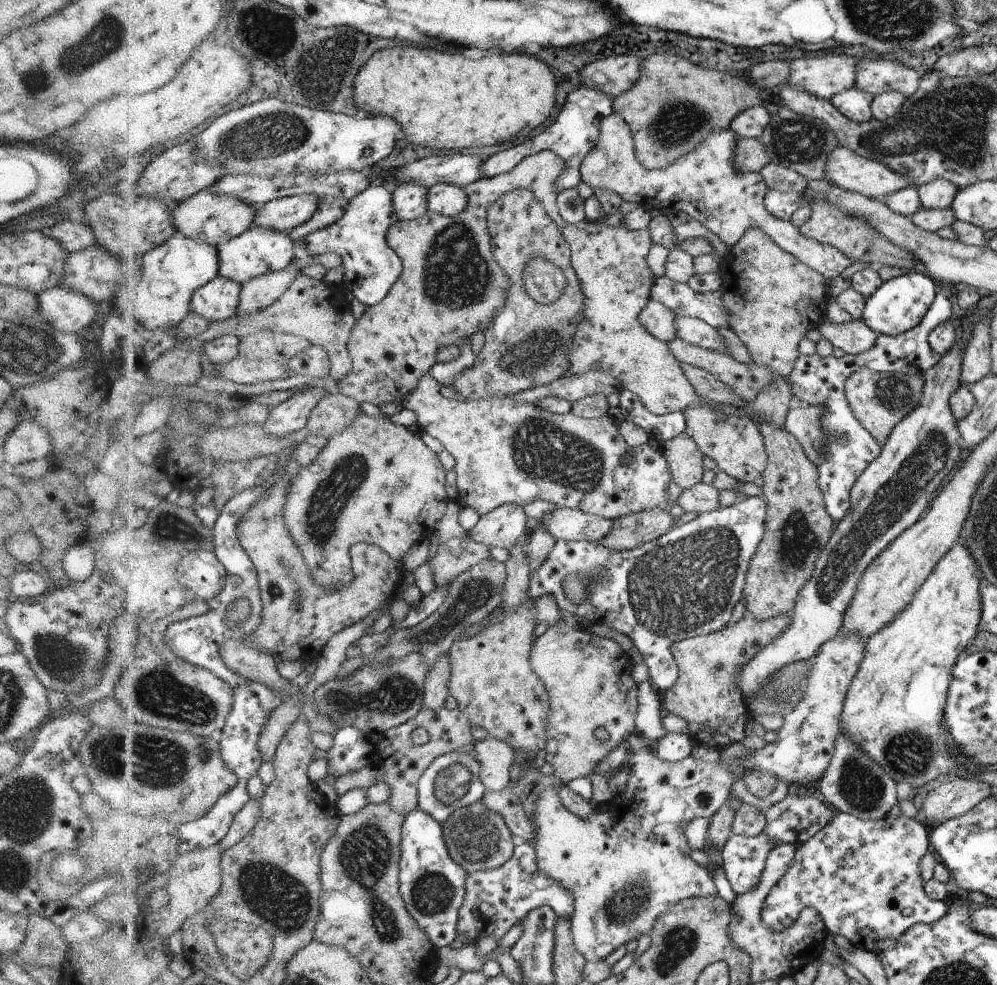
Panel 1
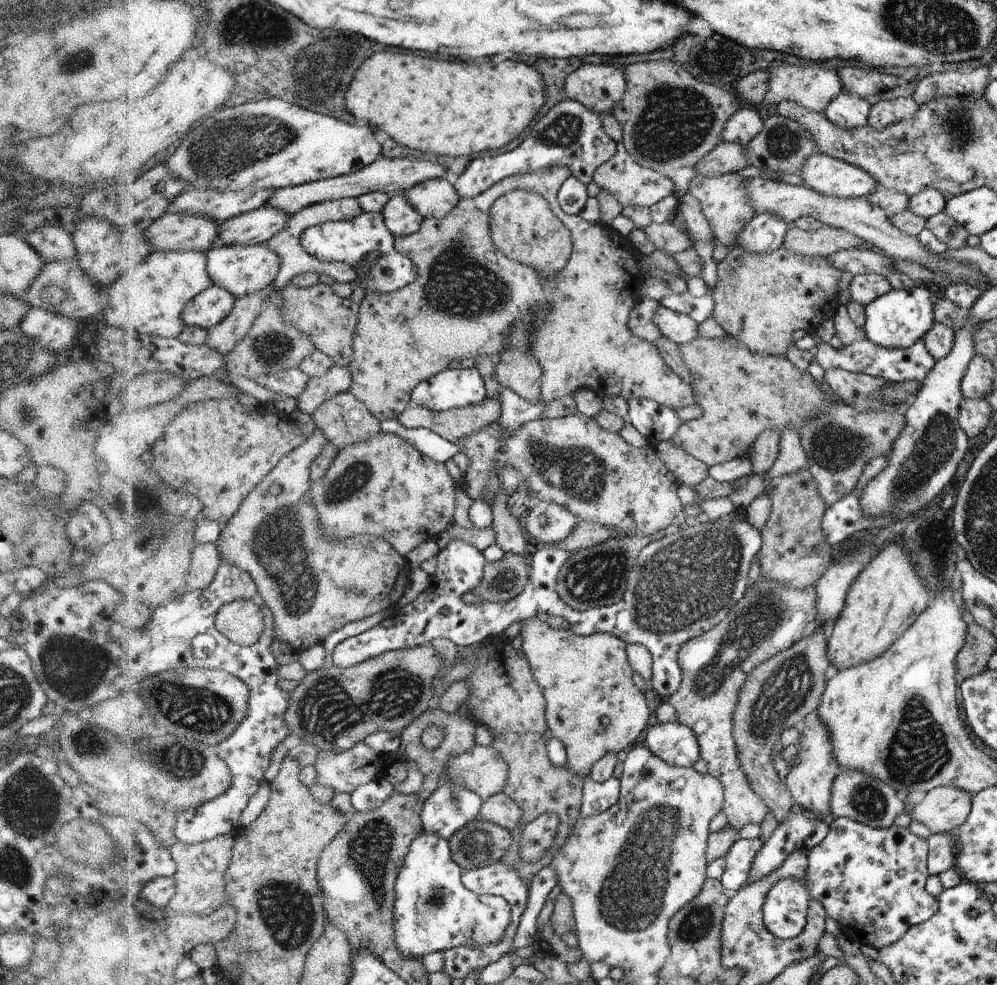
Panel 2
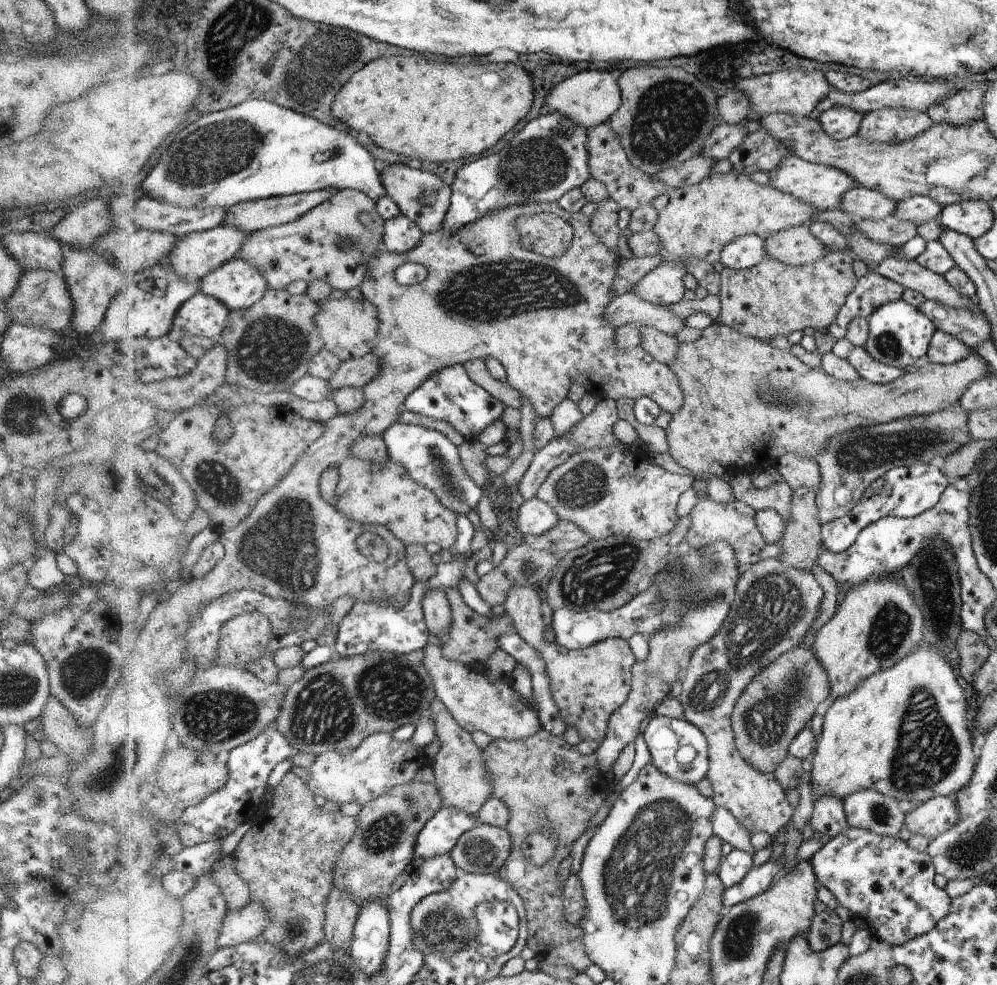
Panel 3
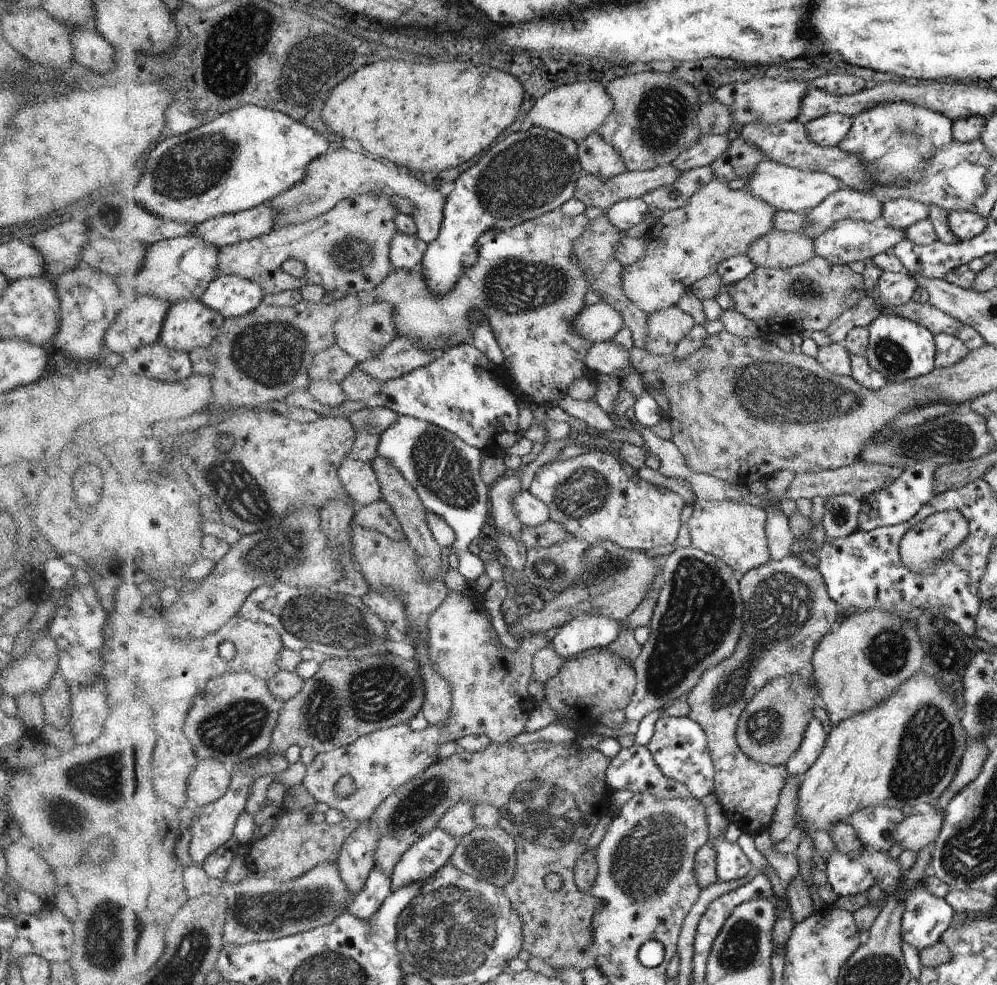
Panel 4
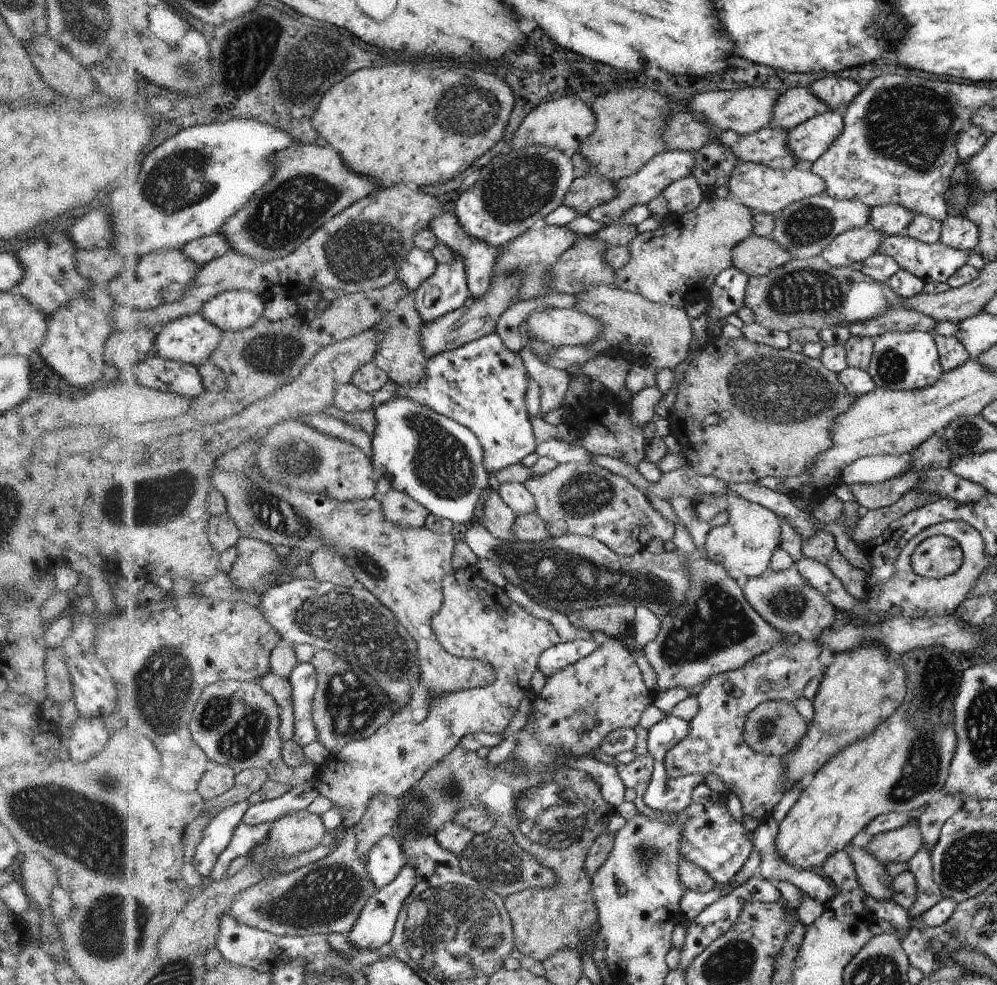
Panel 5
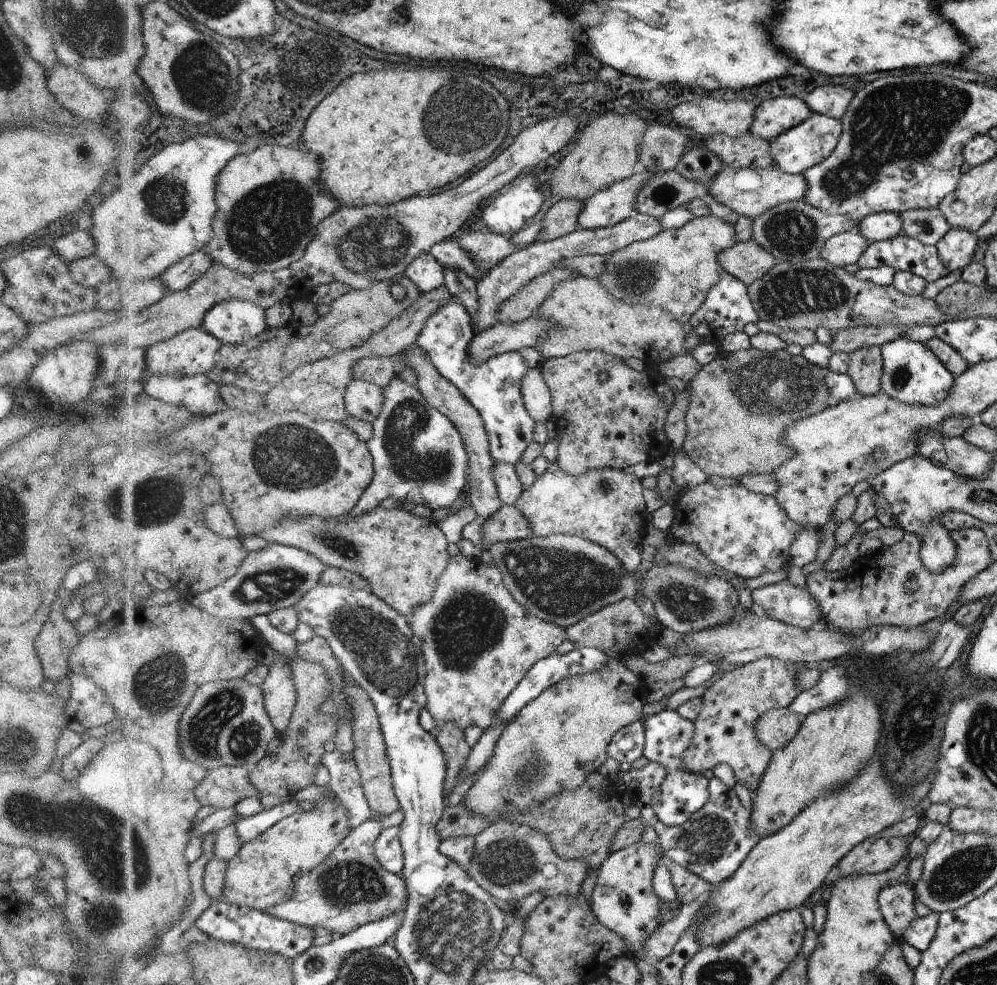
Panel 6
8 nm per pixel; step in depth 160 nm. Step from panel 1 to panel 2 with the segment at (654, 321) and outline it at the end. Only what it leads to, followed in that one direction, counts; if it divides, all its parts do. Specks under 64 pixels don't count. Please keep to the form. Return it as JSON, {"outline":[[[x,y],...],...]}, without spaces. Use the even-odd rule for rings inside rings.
{"outline":[[[642,297],[636,302],[630,312],[628,328],[638,337],[653,343],[661,334],[657,324],[654,324],[654,311],[660,306],[659,302],[648,297]]]}

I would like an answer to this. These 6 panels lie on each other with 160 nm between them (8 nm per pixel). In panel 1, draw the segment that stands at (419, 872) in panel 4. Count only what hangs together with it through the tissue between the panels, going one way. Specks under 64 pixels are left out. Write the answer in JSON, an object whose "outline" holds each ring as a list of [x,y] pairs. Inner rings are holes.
{"outline":[[[452,750],[452,752],[440,754],[440,757],[436,758],[420,776],[418,807],[444,825],[452,812],[456,812],[458,808],[470,806],[485,796],[486,789],[480,780],[481,768],[478,758],[472,752],[462,754],[458,750]]]}

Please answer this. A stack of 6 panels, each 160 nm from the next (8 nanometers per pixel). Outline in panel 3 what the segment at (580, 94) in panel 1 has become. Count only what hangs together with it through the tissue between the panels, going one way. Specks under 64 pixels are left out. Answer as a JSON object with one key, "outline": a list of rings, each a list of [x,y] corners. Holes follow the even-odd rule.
{"outline":[[[544,112],[512,136],[499,152],[470,162],[456,171],[443,231],[456,235],[486,215],[508,207],[558,203],[568,191],[579,188],[591,178],[590,158],[587,130],[559,112]]]}

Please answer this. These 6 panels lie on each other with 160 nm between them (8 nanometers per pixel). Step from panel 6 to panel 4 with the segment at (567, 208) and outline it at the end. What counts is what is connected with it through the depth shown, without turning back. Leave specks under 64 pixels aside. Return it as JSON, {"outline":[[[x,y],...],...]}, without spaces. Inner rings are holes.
{"outline":[[[671,164],[660,165],[659,167],[647,171],[624,171],[618,176],[612,178],[598,178],[591,174],[584,173],[578,180],[575,186],[574,198],[582,201],[586,207],[600,207],[604,212],[609,209],[614,203],[624,199],[643,197],[645,193],[660,188],[666,185],[675,183],[675,180],[682,173],[676,170]]]}

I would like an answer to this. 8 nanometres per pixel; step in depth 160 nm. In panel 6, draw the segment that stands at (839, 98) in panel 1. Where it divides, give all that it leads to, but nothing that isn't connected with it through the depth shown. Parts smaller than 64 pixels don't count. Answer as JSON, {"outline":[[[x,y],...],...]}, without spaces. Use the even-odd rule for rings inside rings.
{"outline":[[[813,113],[804,122],[793,126],[770,142],[769,151],[773,160],[773,167],[791,175],[802,174],[810,167],[822,163],[832,154],[832,151],[838,146],[840,138],[842,138],[842,132],[841,119]]]}

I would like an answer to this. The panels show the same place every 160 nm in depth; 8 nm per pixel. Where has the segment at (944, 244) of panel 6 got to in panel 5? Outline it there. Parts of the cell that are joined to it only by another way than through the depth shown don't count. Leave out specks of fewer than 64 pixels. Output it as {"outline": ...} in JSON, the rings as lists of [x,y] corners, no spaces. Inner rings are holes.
{"outline":[[[950,214],[948,219],[942,222],[939,242],[950,246],[950,248],[974,252],[979,247],[979,239],[978,226],[965,216]]]}

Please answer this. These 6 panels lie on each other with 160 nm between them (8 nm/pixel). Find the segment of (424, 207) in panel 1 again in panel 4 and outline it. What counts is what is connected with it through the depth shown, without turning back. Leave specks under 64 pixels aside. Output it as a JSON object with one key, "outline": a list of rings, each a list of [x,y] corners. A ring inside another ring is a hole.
{"outline":[[[396,232],[392,242],[391,265],[400,271],[412,271],[422,265],[428,245],[418,236]]]}

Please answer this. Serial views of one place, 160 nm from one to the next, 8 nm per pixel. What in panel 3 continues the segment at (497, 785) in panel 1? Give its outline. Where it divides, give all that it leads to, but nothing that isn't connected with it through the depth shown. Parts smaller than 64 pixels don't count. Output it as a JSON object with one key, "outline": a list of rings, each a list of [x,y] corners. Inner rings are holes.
{"outline":[[[435,696],[431,702],[430,710],[434,730],[440,741],[440,750],[432,757],[430,765],[435,774],[434,784],[440,788],[443,797],[443,806],[447,809],[464,811],[465,814],[474,817],[493,791],[485,769],[482,750],[472,741],[471,733],[454,720],[447,706],[438,696]]]}

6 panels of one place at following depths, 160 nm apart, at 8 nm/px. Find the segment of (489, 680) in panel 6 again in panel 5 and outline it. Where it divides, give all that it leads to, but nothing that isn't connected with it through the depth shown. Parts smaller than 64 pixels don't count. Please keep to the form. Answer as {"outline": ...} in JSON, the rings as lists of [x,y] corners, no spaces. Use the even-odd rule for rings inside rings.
{"outline":[[[473,568],[454,570],[449,573],[442,580],[442,591],[442,608],[432,618],[432,630],[438,643],[454,657],[480,660],[490,664],[494,670],[494,681],[482,687],[438,695],[428,701],[428,716],[422,723],[412,721],[396,725],[389,721],[371,738],[353,741],[342,752],[332,754],[324,765],[318,767],[314,780],[318,790],[322,792],[322,796],[332,800],[335,806],[346,812],[345,825],[349,828],[357,827],[362,823],[376,794],[400,799],[431,767],[435,767],[450,752],[453,752],[464,736],[481,732],[503,735],[521,701],[529,696],[528,690],[531,689],[531,681],[543,653],[561,642],[550,622],[528,614],[524,608],[520,608],[516,602],[510,600],[504,589],[484,580]]]}

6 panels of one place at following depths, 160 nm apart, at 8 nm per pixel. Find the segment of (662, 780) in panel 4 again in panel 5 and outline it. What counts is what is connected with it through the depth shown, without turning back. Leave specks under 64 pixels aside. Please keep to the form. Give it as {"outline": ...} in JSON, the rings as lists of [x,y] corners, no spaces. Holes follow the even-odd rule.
{"outline":[[[647,753],[636,756],[630,764],[617,763],[615,767],[626,789],[632,788],[636,791],[636,798],[633,803],[638,811],[644,816],[650,816],[654,820],[660,819],[662,822],[661,814],[646,806],[643,800],[654,773],[654,758]],[[698,784],[692,791],[690,805],[679,814],[669,817],[682,824],[683,842],[680,852],[683,853],[683,859],[690,860],[702,870],[706,870],[718,885],[732,881],[754,849],[752,834],[748,834],[742,823],[732,818],[727,806],[727,798],[724,794],[710,790],[705,784]]]}

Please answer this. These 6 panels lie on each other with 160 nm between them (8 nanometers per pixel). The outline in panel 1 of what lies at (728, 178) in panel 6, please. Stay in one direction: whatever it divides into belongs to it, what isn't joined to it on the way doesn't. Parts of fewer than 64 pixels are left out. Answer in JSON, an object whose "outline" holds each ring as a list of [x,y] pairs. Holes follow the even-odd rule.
{"outline":[[[844,146],[836,148],[832,152],[832,156],[826,162],[826,181],[834,184],[838,191],[856,192],[862,194],[864,197],[883,199],[898,192],[901,189],[910,187],[910,178],[906,174],[894,172],[894,168],[890,168],[888,164],[882,164],[878,160],[870,160],[860,156],[858,152],[854,152],[850,148]]]}

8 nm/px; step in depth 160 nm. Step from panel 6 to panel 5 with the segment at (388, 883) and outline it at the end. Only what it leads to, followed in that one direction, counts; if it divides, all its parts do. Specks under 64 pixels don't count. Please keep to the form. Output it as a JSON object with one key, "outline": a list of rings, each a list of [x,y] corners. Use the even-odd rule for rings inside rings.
{"outline":[[[356,827],[348,829],[348,836],[340,848],[331,852],[327,857],[297,869],[278,878],[265,878],[258,886],[238,894],[237,902],[231,912],[234,918],[242,924],[272,932],[278,936],[308,936],[314,934],[341,933],[345,936],[359,923],[364,908],[380,888],[372,884],[372,876],[368,864],[371,858],[358,854],[358,831]]]}

